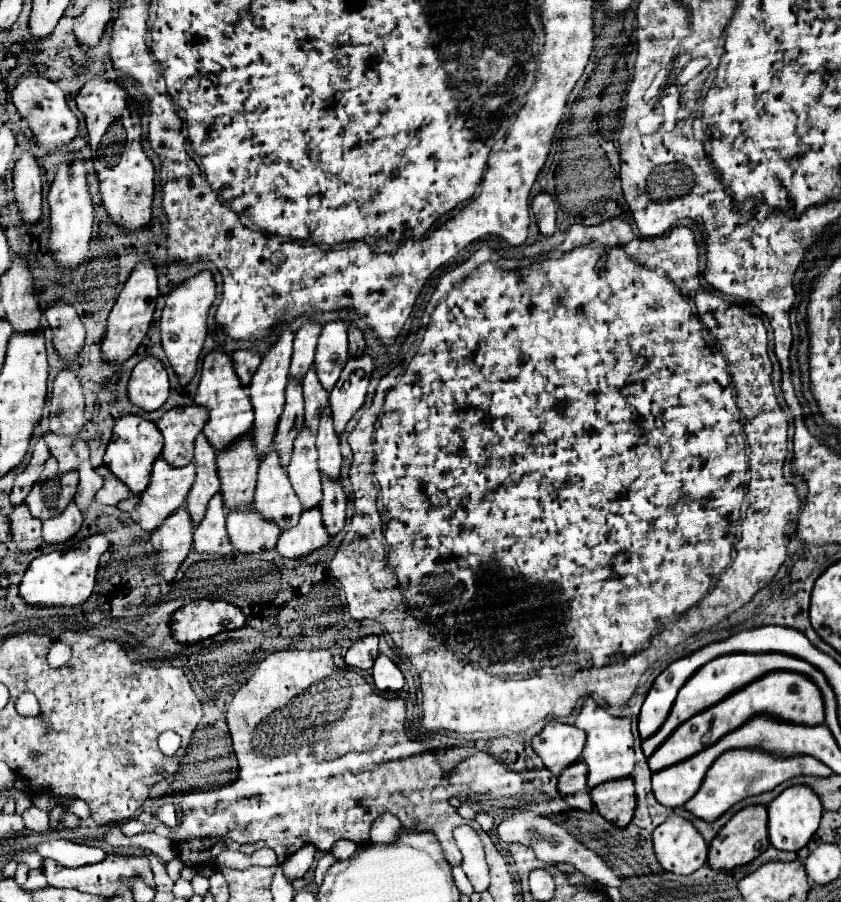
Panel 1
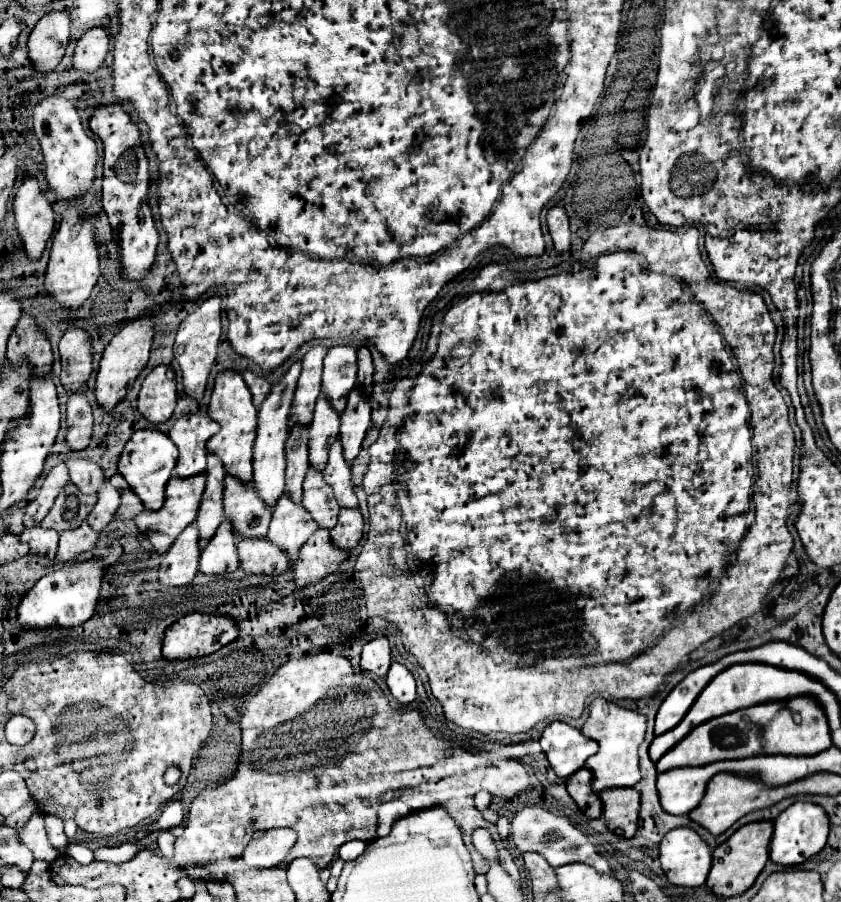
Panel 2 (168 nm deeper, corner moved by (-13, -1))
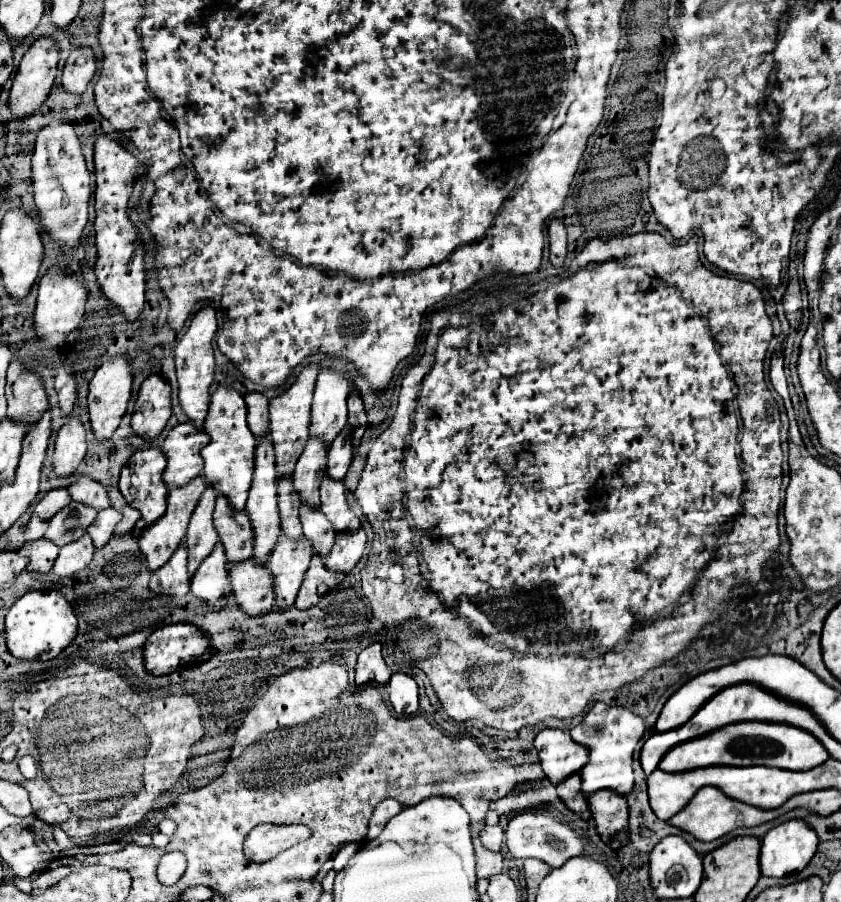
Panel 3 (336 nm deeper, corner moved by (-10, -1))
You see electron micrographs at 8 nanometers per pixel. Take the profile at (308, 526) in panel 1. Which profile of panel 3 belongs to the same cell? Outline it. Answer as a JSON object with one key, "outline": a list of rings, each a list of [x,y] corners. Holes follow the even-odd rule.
{"outline":[[[313,557],[311,559],[311,565],[305,573],[305,581],[299,589],[299,595],[297,595],[297,601],[295,601],[295,607],[297,609],[309,609],[313,605],[319,603],[319,599],[329,593],[331,589],[335,589],[341,581],[345,579],[345,575],[337,573],[337,571],[329,571],[325,569],[323,561]]]}

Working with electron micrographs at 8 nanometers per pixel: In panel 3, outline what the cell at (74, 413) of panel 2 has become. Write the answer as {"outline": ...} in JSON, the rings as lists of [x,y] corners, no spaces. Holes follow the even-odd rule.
{"outline":[[[71,415],[67,425],[63,425],[55,439],[55,453],[53,453],[53,469],[57,477],[71,477],[79,463],[85,457],[87,441],[85,441],[85,427],[79,417]]]}

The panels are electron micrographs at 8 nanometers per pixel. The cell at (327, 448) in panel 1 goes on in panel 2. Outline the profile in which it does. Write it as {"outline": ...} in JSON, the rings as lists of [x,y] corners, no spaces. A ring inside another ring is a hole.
{"outline":[[[340,437],[330,447],[330,457],[324,469],[324,479],[332,485],[340,507],[358,507],[358,499],[352,491],[352,481],[350,481],[350,463],[344,459]]]}

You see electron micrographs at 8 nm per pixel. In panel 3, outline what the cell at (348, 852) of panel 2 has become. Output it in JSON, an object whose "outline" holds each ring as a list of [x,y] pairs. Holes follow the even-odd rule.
{"outline":[[[349,843],[349,845],[345,845],[335,857],[333,857],[333,869],[339,873],[345,865],[347,865],[347,861],[357,853],[357,849],[359,849],[359,845],[355,845],[355,843]]]}

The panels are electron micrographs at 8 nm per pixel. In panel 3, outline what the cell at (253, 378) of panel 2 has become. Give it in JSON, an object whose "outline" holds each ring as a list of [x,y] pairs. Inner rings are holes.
{"outline":[[[261,393],[245,395],[247,423],[255,437],[263,439],[269,433],[269,399]]]}

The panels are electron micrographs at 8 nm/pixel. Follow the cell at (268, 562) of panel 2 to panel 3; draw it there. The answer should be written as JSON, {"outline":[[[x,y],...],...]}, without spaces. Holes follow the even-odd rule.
{"outline":[[[253,559],[237,563],[229,569],[229,579],[237,607],[249,615],[259,617],[273,609],[273,583],[267,567],[257,567]]]}

